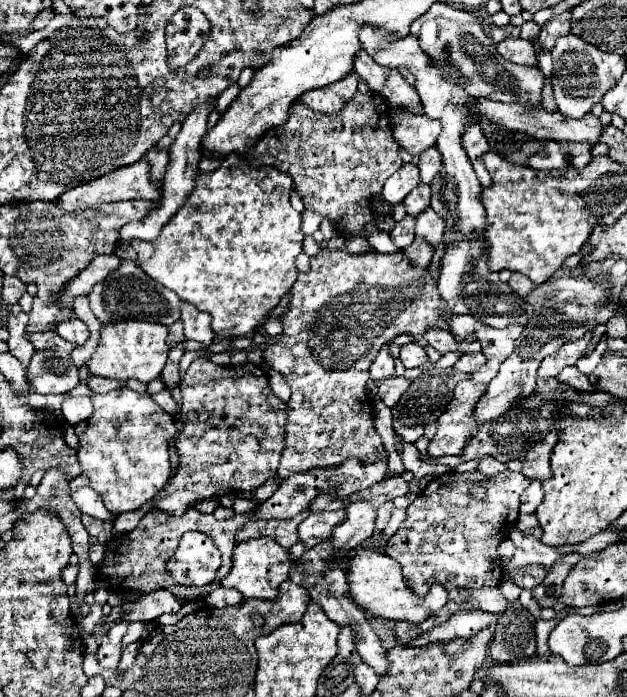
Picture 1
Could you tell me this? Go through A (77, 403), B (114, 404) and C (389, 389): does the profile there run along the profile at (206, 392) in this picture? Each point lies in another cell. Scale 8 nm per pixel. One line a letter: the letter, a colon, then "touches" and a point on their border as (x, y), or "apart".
A: apart
B: touches (154, 496)
C: apart

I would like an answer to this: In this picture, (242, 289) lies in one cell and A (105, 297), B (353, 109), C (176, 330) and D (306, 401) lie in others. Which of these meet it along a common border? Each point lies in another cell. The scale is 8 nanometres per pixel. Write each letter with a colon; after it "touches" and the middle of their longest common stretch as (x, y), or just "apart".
A: touches (159, 282)
B: touches (271, 166)
C: apart
D: touches (295, 281)

